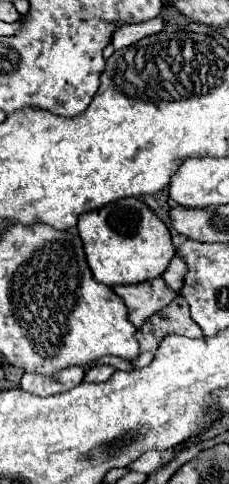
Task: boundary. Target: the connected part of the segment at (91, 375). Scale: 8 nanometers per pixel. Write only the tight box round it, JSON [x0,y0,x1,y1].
[83,366,115,382]

